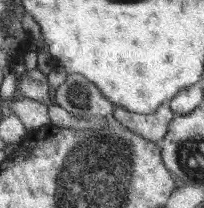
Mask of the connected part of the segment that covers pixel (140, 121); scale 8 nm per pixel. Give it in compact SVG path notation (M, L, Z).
M170 102L163 103L155 110L155 113L149 115L133 113L118 105L115 106L111 117L112 122L121 124L141 137L154 142L165 137L172 119L173 111L170 108Z

